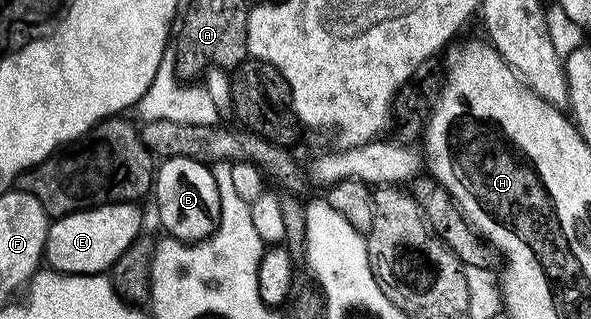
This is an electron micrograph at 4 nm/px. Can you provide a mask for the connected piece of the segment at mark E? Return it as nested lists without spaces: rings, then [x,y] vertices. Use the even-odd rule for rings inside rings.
[[[122,201],[118,205],[100,205],[96,209],[82,209],[49,222],[46,230],[46,252],[44,261],[53,272],[71,275],[102,275],[110,270],[124,255],[124,251],[143,232],[142,213],[137,204]]]

